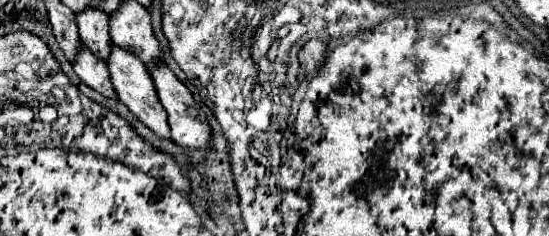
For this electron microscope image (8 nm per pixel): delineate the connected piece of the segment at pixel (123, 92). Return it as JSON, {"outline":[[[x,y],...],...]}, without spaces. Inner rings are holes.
{"outline":[[[112,45],[110,57],[106,59],[106,67],[108,67],[108,73],[110,73],[110,79],[112,79],[112,85],[114,85],[114,91],[116,91],[118,99],[122,103],[126,103],[128,109],[144,125],[148,125],[158,137],[170,137],[166,111],[160,105],[160,101],[158,101],[158,95],[156,95],[156,89],[154,89],[154,81],[152,81],[152,77],[148,73],[146,65],[140,61],[140,57],[136,57],[134,53],[130,53],[130,51],[126,51],[126,49],[118,47],[118,45]]]}

